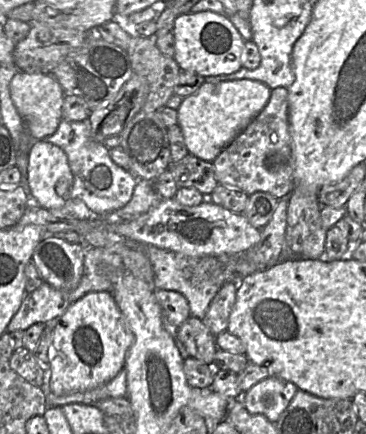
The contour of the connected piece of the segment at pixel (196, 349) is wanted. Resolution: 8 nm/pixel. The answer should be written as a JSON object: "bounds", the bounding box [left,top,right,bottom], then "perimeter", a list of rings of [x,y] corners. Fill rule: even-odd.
{"bounds":[178,316,218,365],"perimeter":[[[190,316],[178,328],[178,337],[190,357],[212,365],[218,347],[215,336],[202,319]]]}

